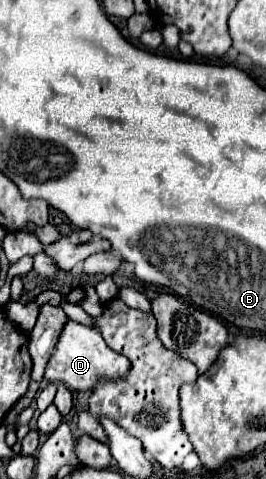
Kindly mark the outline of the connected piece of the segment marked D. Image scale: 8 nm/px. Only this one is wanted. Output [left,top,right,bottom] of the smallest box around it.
[44,322,132,392]

